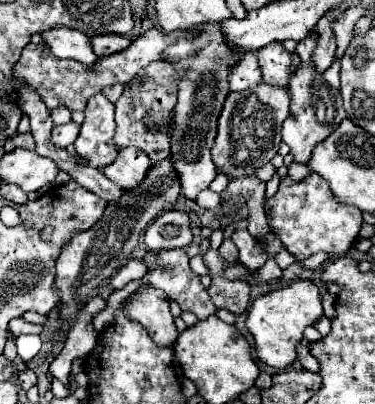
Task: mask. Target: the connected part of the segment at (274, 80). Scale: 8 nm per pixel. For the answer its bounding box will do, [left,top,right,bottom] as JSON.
[258,42,298,86]

